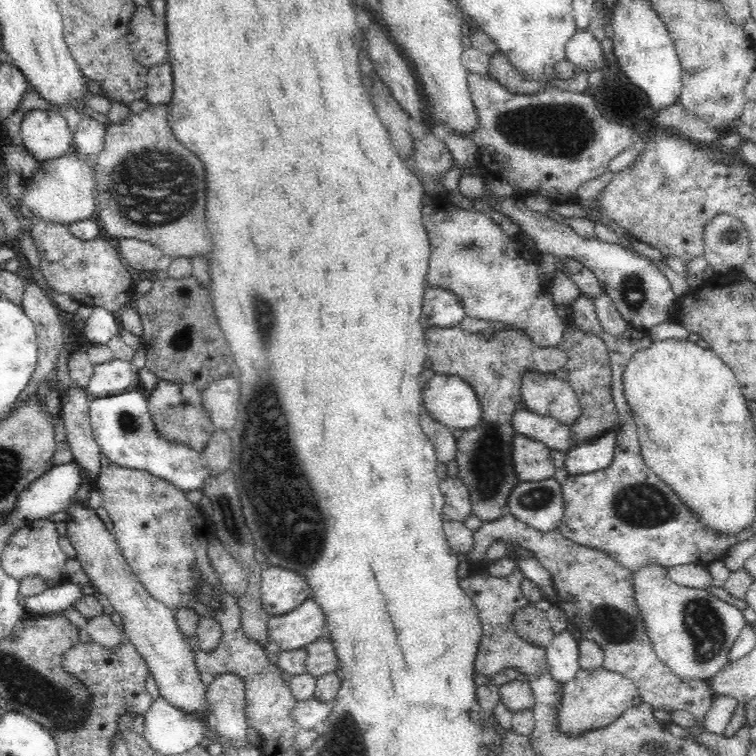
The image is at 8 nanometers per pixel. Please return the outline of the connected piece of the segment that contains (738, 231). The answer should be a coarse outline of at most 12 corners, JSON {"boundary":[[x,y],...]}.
{"boundary":[[738,216],[704,228],[704,258],[716,274],[740,270],[750,236]]}

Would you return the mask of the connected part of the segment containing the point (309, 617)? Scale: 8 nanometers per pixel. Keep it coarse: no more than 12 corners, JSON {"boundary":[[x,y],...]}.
{"boundary":[[310,598],[268,620],[276,650],[298,650],[326,634],[326,614]]}

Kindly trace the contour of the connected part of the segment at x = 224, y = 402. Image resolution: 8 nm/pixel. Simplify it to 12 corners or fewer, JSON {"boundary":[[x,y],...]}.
{"boundary":[[240,378],[208,384],[202,404],[218,430],[234,430]]}

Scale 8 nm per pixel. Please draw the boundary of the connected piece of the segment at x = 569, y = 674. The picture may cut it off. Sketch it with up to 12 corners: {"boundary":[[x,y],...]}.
{"boundary":[[568,630],[546,648],[548,672],[566,686],[580,672],[580,644]]}

